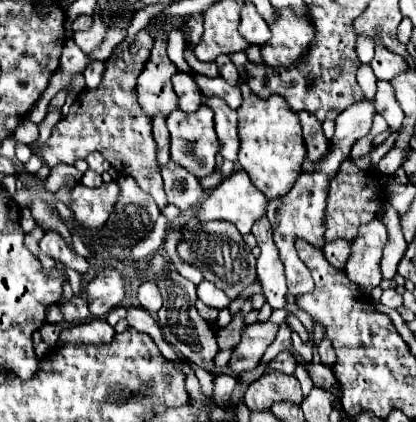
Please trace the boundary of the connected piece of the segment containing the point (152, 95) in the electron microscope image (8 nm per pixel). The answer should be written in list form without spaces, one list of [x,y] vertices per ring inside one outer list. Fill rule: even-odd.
[[[158,29],[152,33],[154,45],[150,51],[150,57],[146,61],[144,71],[138,77],[138,101],[144,113],[170,113],[178,105],[178,97],[172,89],[172,75],[178,71],[176,65],[166,55],[166,39],[168,33],[164,29]]]

